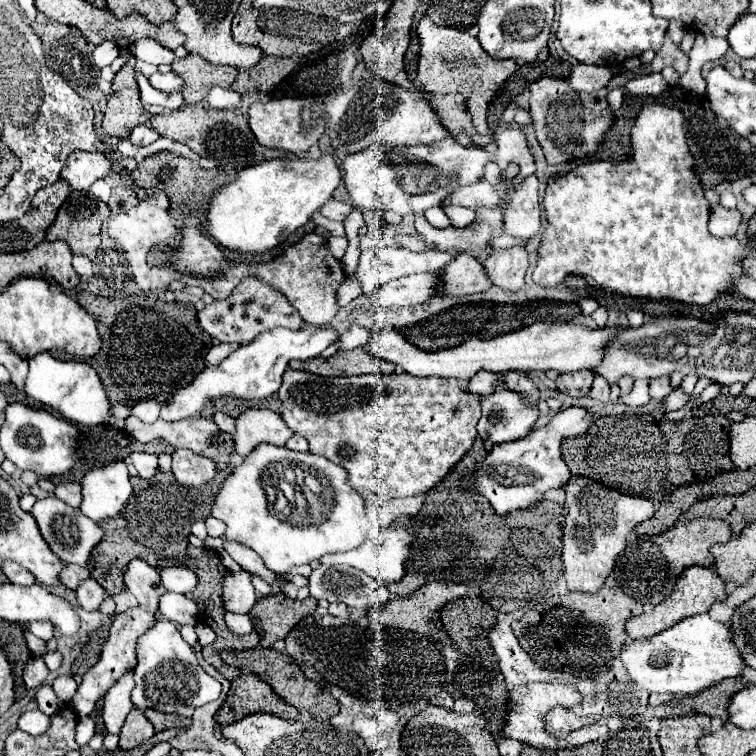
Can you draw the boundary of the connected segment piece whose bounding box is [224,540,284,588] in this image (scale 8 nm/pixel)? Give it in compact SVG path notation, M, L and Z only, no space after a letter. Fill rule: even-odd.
M226 540L224 542L224 550L230 554L246 572L250 572L250 574L260 574L260 576L264 576L266 580L270 580L270 584L272 586L280 586L284 580L282 578L270 578L270 574L266 572L266 568L264 568L264 562L260 560L260 556L254 552L254 550L250 550L250 548L246 548L246 546L242 546L242 544L238 544L238 542L230 542L230 540Z

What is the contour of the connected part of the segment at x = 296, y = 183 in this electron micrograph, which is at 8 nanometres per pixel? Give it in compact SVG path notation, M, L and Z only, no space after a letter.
M322 152L320 158L264 160L242 170L234 182L214 192L204 228L224 248L262 254L304 226L312 212L332 198L340 180L338 164L328 152Z

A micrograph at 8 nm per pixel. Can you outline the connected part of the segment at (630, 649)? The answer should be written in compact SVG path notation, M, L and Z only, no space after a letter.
M708 614L690 616L676 622L672 628L650 636L638 638L624 644L620 652L624 668L634 674L636 684L650 688L650 692L672 692L672 694L696 694L728 676L740 676L744 662L732 644L732 632L726 624L714 622Z

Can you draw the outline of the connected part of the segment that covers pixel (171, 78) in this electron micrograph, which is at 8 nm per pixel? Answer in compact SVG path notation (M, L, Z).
M156 72L156 74L148 76L148 80L150 80L150 84L154 88L158 88L162 92L178 92L182 88L182 84L184 84L184 80L174 72L166 72L166 74Z

